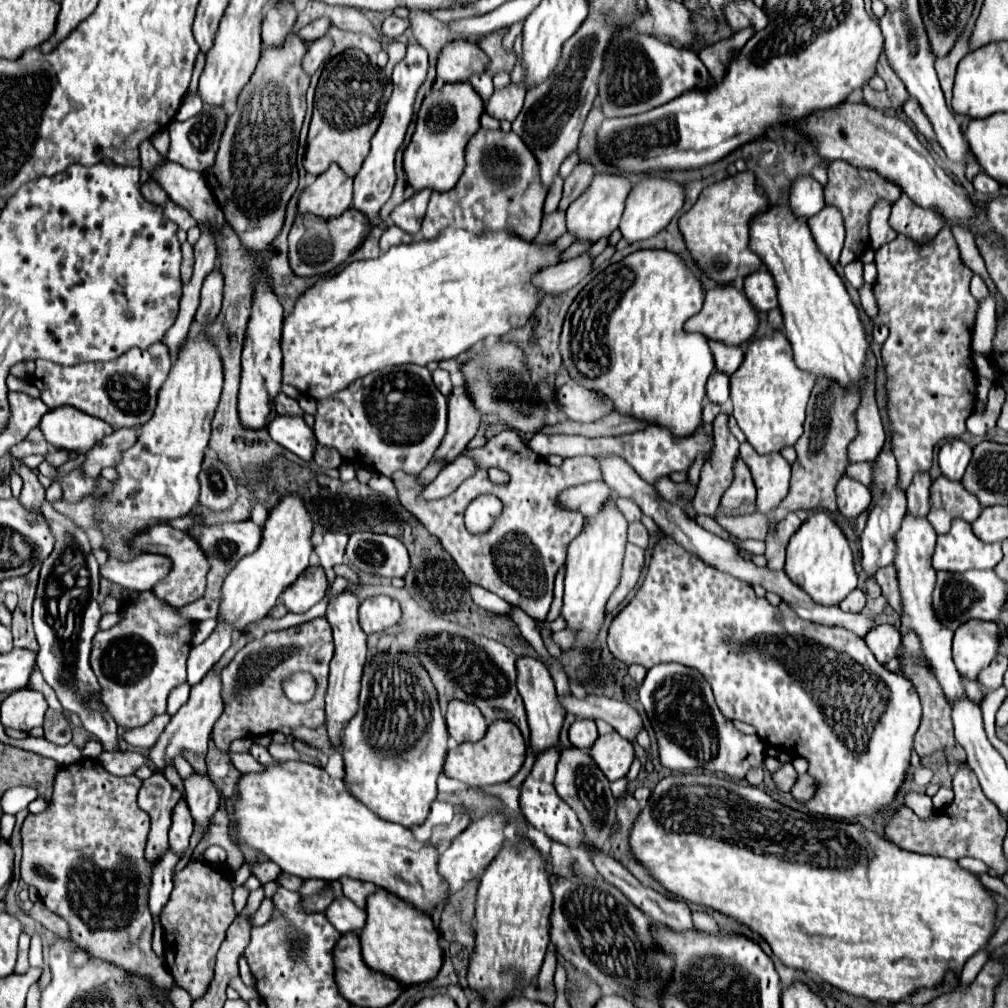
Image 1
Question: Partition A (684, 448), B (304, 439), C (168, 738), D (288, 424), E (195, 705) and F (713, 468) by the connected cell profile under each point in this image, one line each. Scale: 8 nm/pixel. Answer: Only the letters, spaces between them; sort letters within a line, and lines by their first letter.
A
B D
C E
F

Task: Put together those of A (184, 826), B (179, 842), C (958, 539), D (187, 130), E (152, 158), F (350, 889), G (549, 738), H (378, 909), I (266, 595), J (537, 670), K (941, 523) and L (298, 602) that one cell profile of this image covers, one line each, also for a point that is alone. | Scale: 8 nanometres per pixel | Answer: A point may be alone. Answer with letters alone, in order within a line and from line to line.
A B
C
D
E
F
G J
H
I
K
L

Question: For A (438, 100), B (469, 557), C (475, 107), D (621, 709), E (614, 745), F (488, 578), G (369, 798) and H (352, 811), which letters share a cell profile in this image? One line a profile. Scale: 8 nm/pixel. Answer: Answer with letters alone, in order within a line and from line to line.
A C
B F
D
E
G
H

